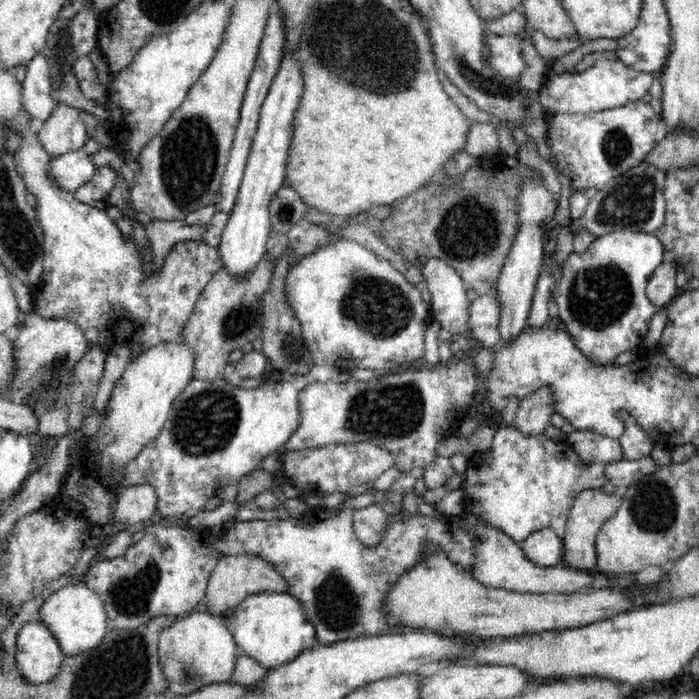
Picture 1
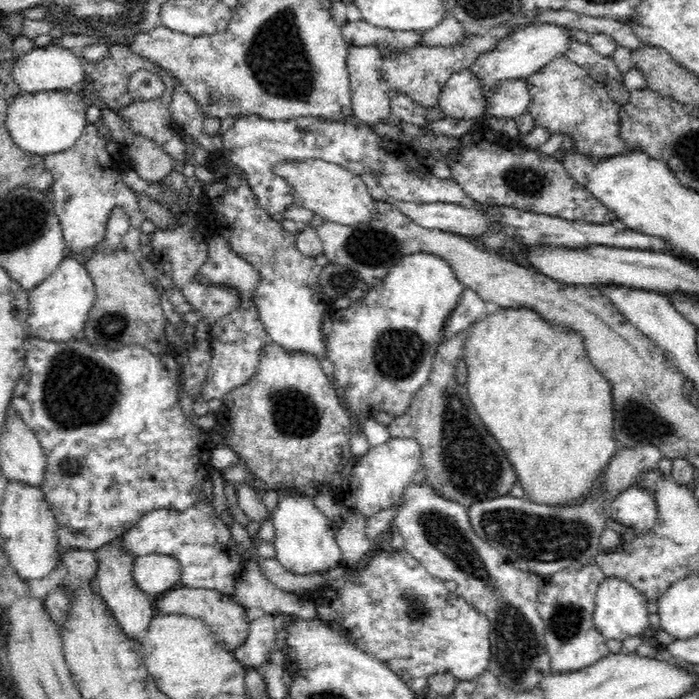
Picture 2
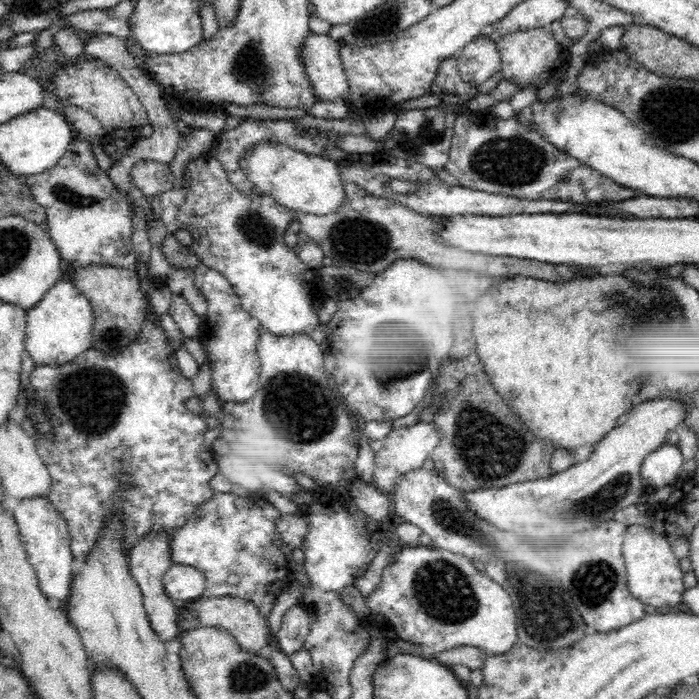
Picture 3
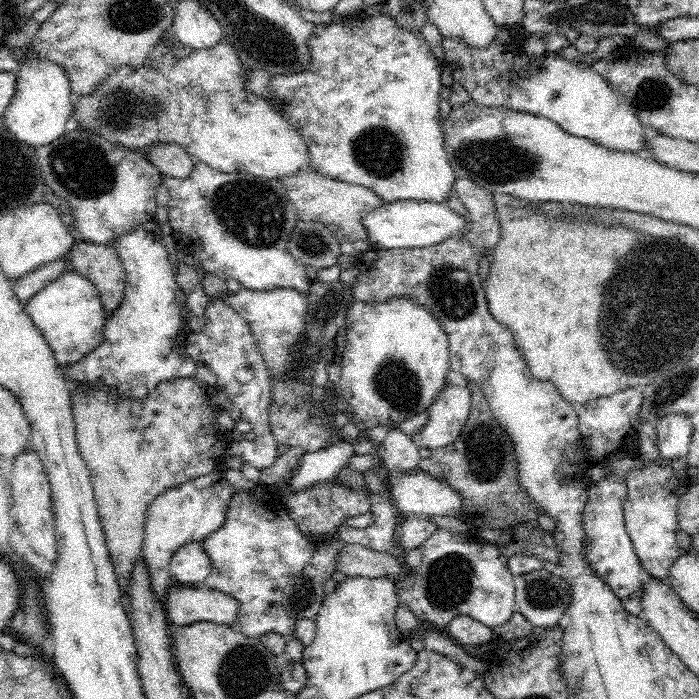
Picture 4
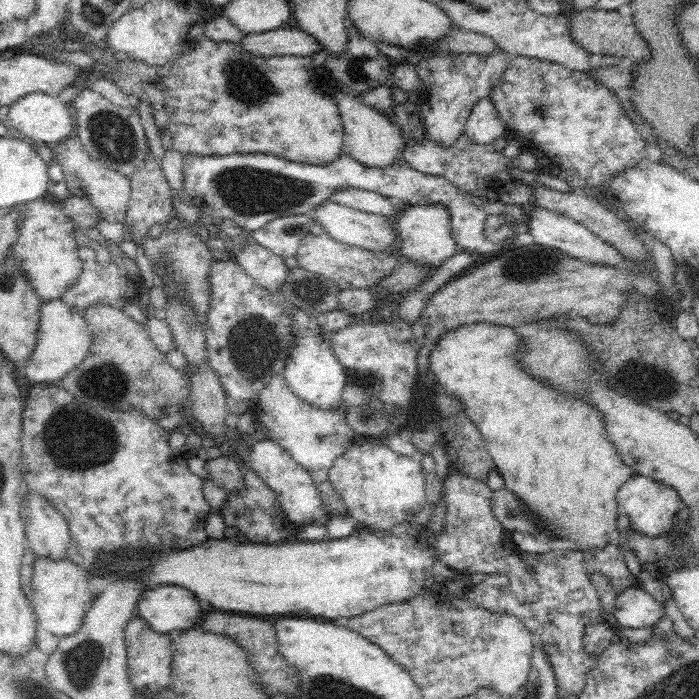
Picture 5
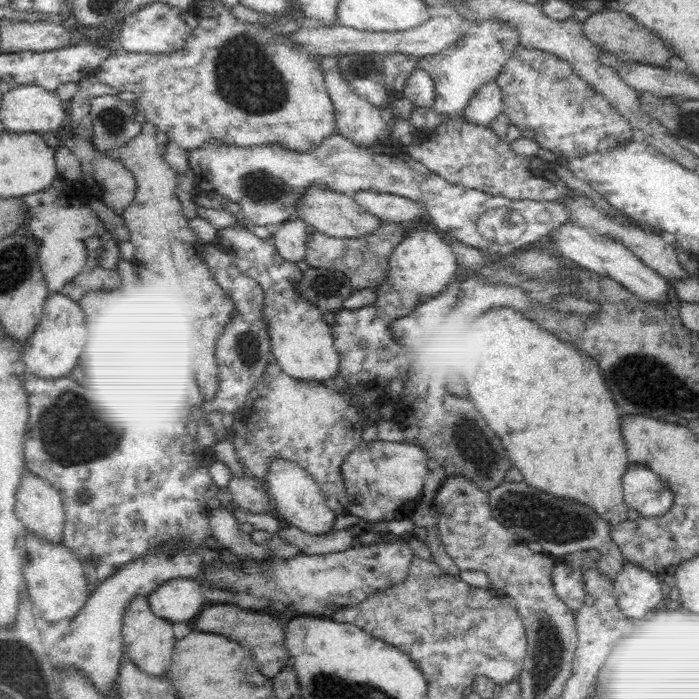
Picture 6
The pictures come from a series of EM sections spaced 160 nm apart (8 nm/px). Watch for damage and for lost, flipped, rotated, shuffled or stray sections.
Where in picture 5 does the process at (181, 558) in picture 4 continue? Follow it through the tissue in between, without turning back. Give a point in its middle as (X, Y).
(168, 609)

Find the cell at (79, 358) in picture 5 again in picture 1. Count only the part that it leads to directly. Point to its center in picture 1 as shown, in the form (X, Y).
(272, 627)

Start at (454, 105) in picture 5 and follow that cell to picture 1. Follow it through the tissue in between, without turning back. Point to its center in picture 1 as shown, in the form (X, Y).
(37, 91)

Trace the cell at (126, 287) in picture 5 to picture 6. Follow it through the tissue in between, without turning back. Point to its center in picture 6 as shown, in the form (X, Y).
(93, 277)

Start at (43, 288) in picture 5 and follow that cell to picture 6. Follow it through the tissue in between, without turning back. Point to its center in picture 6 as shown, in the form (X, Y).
(61, 224)

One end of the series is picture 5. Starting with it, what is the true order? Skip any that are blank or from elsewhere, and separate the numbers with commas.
5, 6, 2, 3, 1, 4

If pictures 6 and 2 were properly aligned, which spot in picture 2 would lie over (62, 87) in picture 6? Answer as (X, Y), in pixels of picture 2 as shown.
(91, 58)

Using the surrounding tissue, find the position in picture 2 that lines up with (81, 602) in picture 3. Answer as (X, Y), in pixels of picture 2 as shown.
(56, 573)

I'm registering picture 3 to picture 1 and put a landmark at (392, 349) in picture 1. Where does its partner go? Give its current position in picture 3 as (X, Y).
(357, 391)

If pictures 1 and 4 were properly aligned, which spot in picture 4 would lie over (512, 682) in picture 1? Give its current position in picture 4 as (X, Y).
(50, 567)

